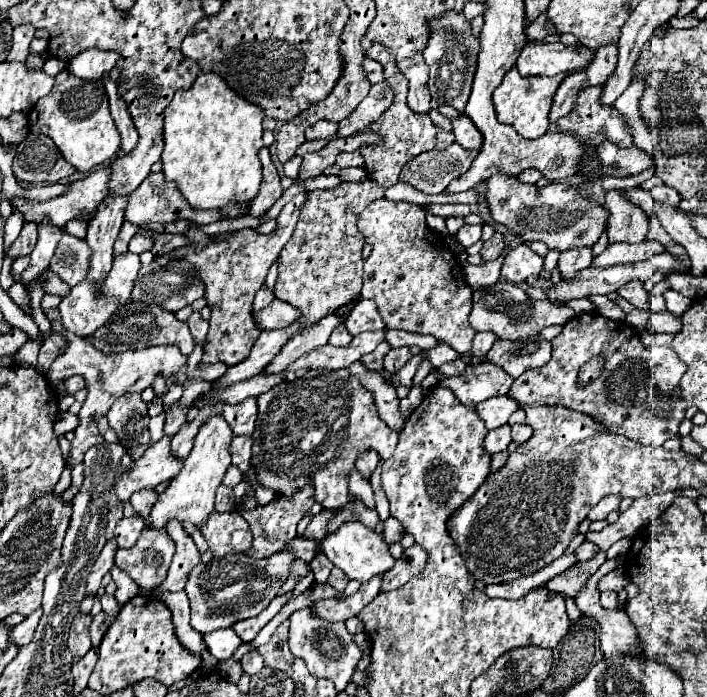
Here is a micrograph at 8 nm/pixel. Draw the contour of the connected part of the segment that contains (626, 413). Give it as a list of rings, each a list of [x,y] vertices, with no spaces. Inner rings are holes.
[[[595,310],[571,318],[563,326],[561,334],[551,340],[551,344],[553,358],[545,366],[527,370],[513,380],[509,390],[511,398],[521,404],[565,406],[585,412],[599,424],[607,426],[609,432],[623,434],[643,446],[661,448],[665,440],[679,434],[679,424],[685,420],[685,410],[689,404],[685,404],[681,398],[679,388],[687,366],[681,358],[677,358],[677,352],[665,350],[665,370],[653,366],[641,334],[633,326],[619,320],[609,320]],[[593,354],[605,354],[605,358],[609,358],[605,364],[605,374],[579,388],[577,372]]]

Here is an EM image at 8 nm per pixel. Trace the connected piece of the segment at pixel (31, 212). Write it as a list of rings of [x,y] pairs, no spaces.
[[[111,164],[107,166],[101,166],[97,168],[95,172],[87,174],[85,178],[77,178],[75,182],[69,184],[67,192],[63,192],[61,196],[55,196],[55,198],[49,198],[45,202],[33,202],[33,200],[27,200],[27,198],[11,198],[11,206],[15,212],[19,212],[23,216],[23,222],[35,222],[39,224],[41,220],[51,220],[51,224],[55,226],[65,226],[69,220],[77,220],[77,218],[85,218],[85,222],[89,222],[95,212],[97,212],[97,206],[99,202],[105,198],[105,192],[107,192],[107,182],[111,178]]]

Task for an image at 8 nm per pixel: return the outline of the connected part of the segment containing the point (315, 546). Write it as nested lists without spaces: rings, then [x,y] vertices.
[[[295,538],[291,544],[291,550],[297,554],[297,558],[301,558],[303,562],[311,562],[321,550],[321,546],[319,546],[319,542],[315,542],[315,540],[303,540],[303,538]]]

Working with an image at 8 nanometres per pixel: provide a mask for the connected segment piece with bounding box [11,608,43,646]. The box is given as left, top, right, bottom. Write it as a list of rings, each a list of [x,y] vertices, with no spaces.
[[[43,608],[35,610],[33,614],[29,614],[29,616],[25,618],[25,622],[21,622],[21,624],[13,626],[13,634],[11,634],[13,642],[17,642],[17,644],[25,646],[25,644],[29,644],[29,642],[33,640],[35,628],[37,628],[37,624],[39,624],[39,620],[41,620],[41,612],[43,612]]]

